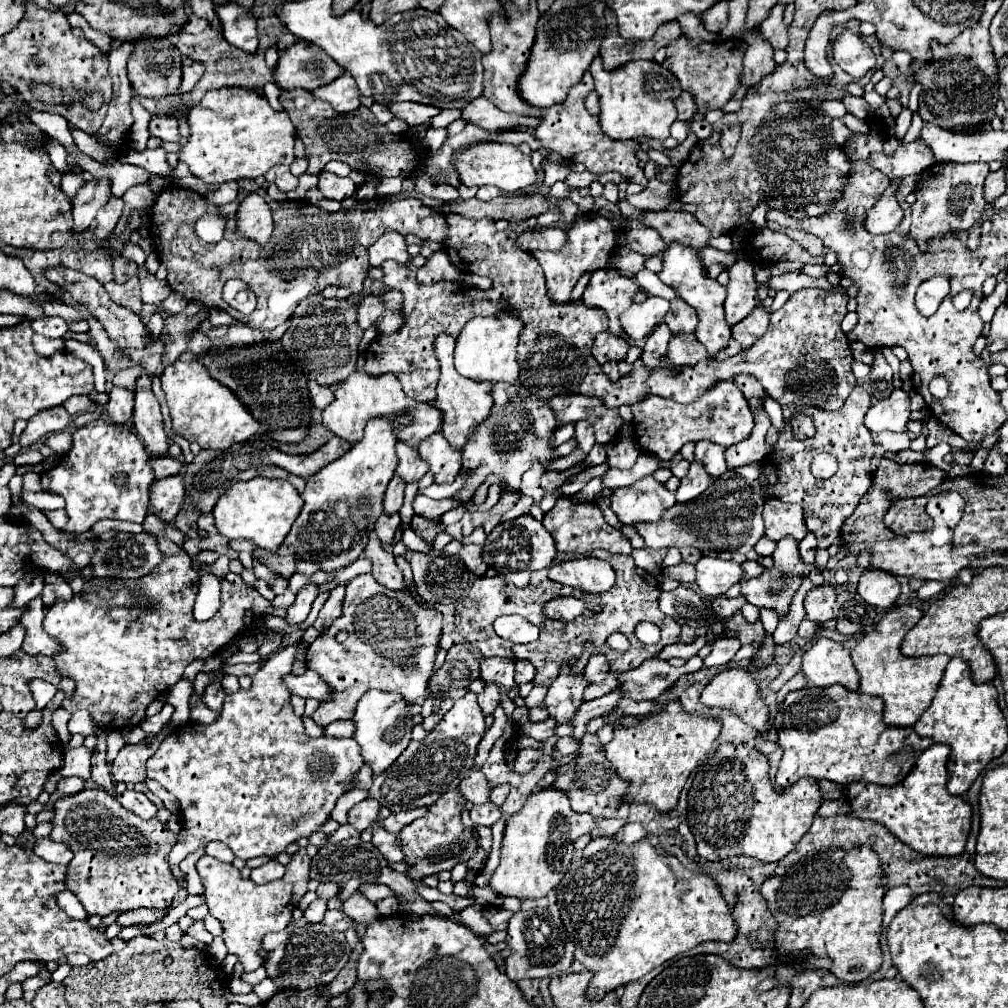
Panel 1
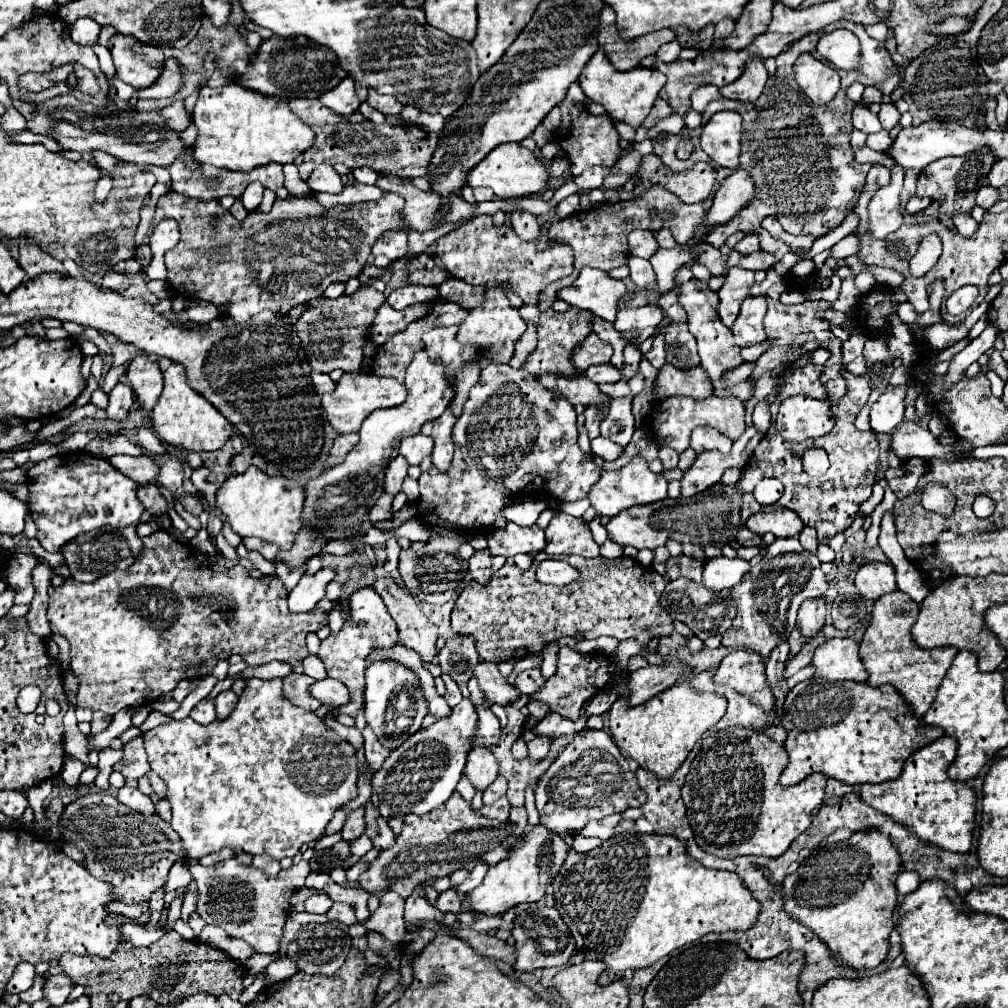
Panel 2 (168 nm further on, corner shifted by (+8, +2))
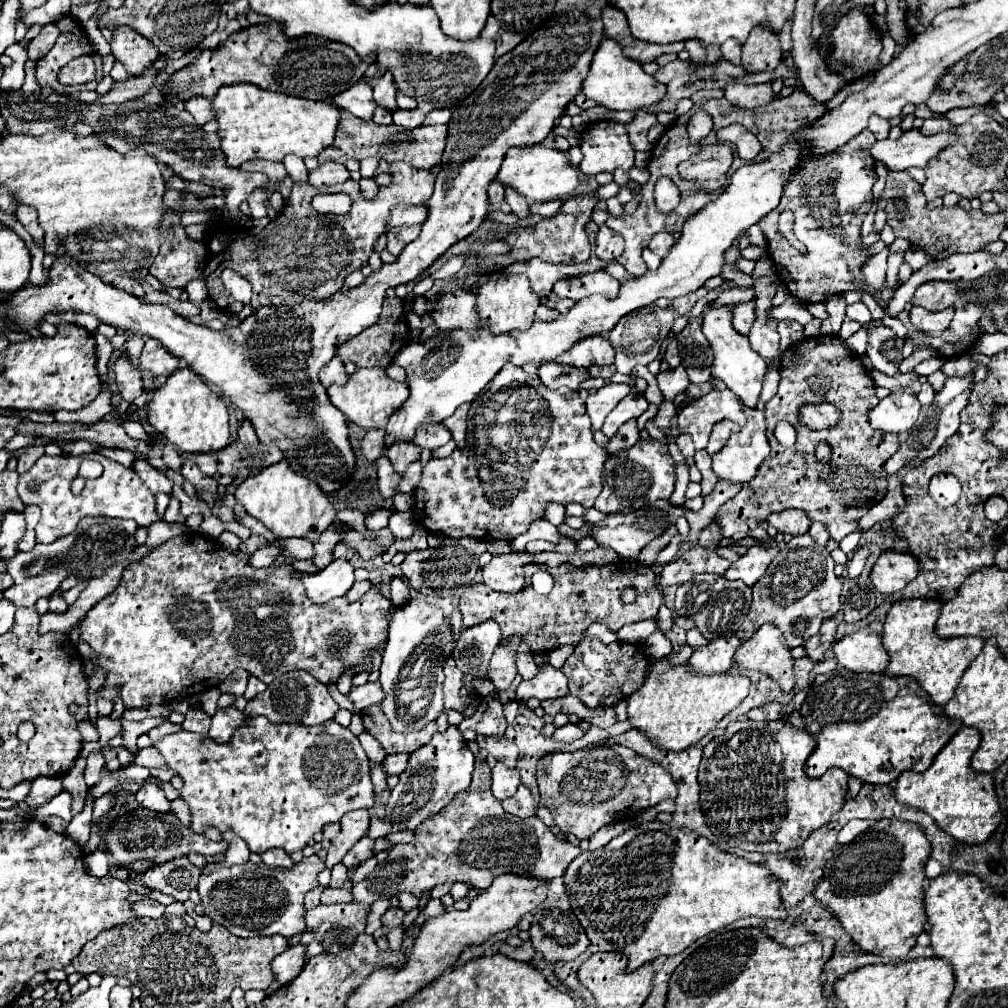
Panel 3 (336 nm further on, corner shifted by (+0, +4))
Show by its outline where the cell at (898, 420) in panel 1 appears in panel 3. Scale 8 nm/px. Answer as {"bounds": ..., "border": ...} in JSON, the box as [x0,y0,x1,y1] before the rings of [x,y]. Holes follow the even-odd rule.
{"bounds":[868,391,920,433],"border":[[[894,391],[868,413],[868,421],[874,429],[886,433],[904,433],[916,427],[920,403],[912,391]]]}

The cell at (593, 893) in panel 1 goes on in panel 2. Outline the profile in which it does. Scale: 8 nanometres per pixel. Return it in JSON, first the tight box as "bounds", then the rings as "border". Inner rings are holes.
{"bounds":[552,831,760,985],"border":[[[636,831],[616,833],[588,853],[572,851],[564,861],[560,875],[552,881],[552,895],[556,909],[560,911],[564,923],[568,923],[580,955],[608,965],[598,979],[600,985],[620,979],[628,969],[648,967],[674,949],[708,933],[722,933],[730,929],[746,931],[760,915],[760,903],[752,897],[740,875],[708,869],[694,861],[686,855],[686,843],[674,835],[648,835]]]}

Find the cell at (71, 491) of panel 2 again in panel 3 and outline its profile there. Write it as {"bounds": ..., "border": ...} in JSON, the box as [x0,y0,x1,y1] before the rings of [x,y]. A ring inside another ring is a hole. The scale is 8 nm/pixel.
{"bounds":[18,465,158,543],"border":[[[122,465],[104,467],[104,473],[96,479],[86,479],[84,491],[80,495],[72,495],[70,491],[70,479],[62,477],[50,477],[50,479],[38,479],[36,487],[30,487],[30,471],[20,475],[18,483],[18,495],[24,503],[36,503],[42,509],[40,525],[36,525],[36,543],[52,543],[68,533],[72,533],[80,519],[84,517],[120,517],[120,519],[134,519],[138,525],[148,527],[150,523],[158,521],[156,517],[156,497],[148,493],[146,485],[136,477],[132,469],[126,469]]]}

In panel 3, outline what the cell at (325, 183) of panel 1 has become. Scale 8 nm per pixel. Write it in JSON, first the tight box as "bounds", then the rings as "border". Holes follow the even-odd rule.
{"bounds":[310,163,350,189],"border":[[[324,163],[318,165],[314,171],[310,171],[310,185],[320,189],[320,187],[332,187],[332,185],[342,185],[350,177],[348,169],[340,163]]]}

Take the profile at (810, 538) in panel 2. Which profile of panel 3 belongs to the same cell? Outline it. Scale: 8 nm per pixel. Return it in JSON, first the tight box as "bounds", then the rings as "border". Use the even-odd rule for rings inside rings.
{"bounds":[808,523,830,547],"border":[[[812,523],[812,527],[808,529],[808,535],[810,535],[818,545],[822,545],[822,547],[826,547],[826,543],[828,543],[828,539],[830,539],[828,529],[824,529],[824,525],[820,525],[820,523]]]}

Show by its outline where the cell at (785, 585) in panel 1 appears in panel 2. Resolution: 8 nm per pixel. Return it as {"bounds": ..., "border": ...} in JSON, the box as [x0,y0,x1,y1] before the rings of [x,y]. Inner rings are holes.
{"bounds":[722,537,828,657],"border":[[[798,537],[776,539],[772,545],[768,545],[766,557],[752,567],[748,579],[744,579],[732,589],[732,595],[736,595],[736,603],[738,603],[738,615],[734,621],[744,621],[744,627],[742,629],[730,627],[722,635],[722,645],[754,649],[760,651],[764,657],[768,657],[772,649],[782,641],[786,641],[790,633],[796,629],[796,613],[800,605],[806,599],[824,597],[826,589],[828,589],[826,575],[820,569],[818,557],[804,551]],[[760,589],[766,589],[766,601],[762,601],[762,595],[748,595],[748,593],[762,593]]]}

